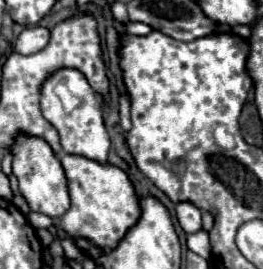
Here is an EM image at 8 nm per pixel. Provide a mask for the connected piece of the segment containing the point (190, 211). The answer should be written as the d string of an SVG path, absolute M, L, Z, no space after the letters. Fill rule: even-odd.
M177 202L175 212L177 212L177 220L179 220L181 228L187 234L201 230L201 210L197 206L193 206L193 202Z

